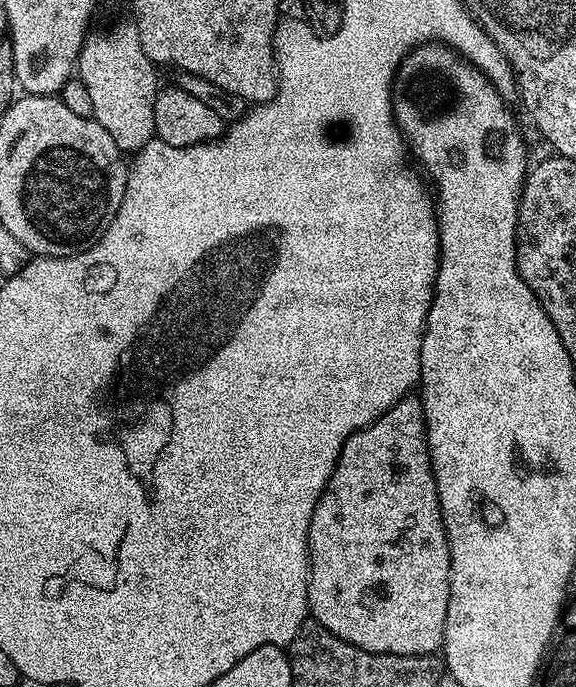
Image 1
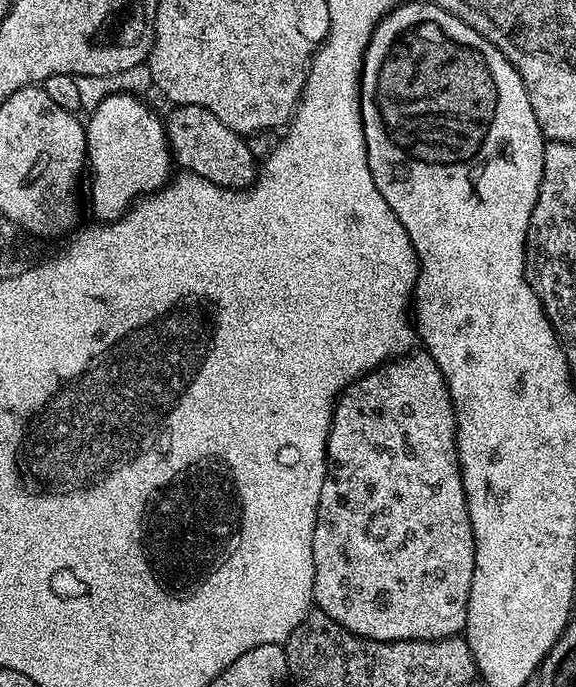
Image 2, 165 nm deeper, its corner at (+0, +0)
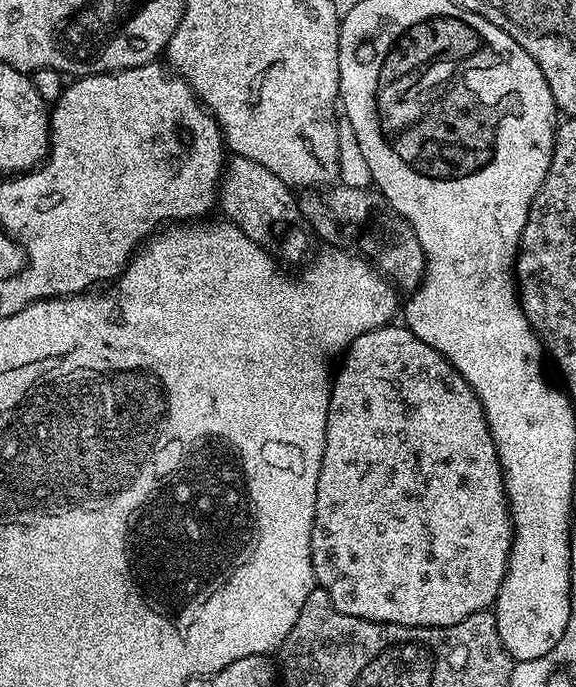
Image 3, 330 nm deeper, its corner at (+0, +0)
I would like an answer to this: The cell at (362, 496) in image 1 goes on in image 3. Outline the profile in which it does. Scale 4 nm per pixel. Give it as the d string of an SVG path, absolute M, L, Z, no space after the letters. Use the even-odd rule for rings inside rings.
M406 326L375 328L349 344L343 357L344 369L335 373L330 384L328 417L326 418L326 446L322 466L318 470L318 490L314 506L314 522L310 550L312 569L319 587L330 594L330 602L342 614L373 620L379 624L401 624L415 628L441 628L454 626L470 614L487 612L496 603L496 595L508 573L508 556L512 552L514 529L508 511L508 496L504 492L504 471L476 392L462 378L458 370L438 350L426 346Z

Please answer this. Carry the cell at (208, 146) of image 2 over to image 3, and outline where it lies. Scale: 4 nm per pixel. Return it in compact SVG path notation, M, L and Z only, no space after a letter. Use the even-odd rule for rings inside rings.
M232 156L225 163L220 177L218 208L225 212L221 213L228 223L238 226L238 230L242 230L246 238L250 238L261 248L274 250L274 255L281 265L303 265L309 259L308 251L312 248L313 237L302 213L299 212L297 193L289 188L286 182L282 182L278 174L270 174L266 166L250 162L250 158Z

